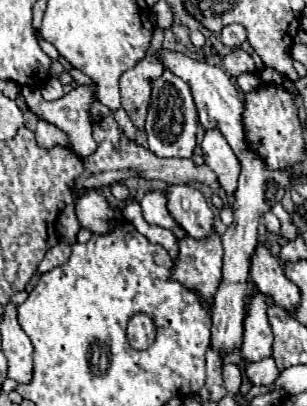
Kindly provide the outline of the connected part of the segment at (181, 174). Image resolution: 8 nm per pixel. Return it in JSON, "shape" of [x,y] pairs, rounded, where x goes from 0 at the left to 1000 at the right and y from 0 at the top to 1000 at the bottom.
{"shape":[[[319,241],[300,246],[293,261],[293,300],[300,300],[300,335],[313,340],[313,374],[293,379],[287,389],[274,389],[274,429],[254,438],[254,458],[293,468],[293,463],[326,463],[326,458],[352,458],[371,453],[384,443],[410,443],[423,433],[456,433],[476,443],[515,438],[534,443],[541,453],[606,453],[606,448],[658,448],[678,453],[691,468],[710,468],[717,453],[704,448],[704,429],[671,409],[638,409],[625,394],[554,394],[554,389],[515,389],[508,379],[495,379],[489,369],[463,365],[450,350],[430,350],[384,310],[384,300],[365,286],[365,271],[352,271],[352,261],[326,256]]]}

